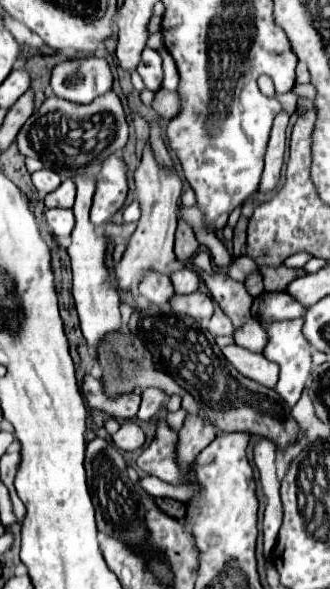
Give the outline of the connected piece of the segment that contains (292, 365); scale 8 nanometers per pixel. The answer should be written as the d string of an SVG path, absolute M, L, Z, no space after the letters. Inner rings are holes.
M302 319L270 323L270 325L266 325L266 331L270 335L270 341L268 341L268 347L264 349L264 357L268 361L274 361L280 365L280 379L274 389L278 391L278 395L282 395L282 399L288 403L288 407L294 407L306 387L306 381L310 377L310 365L312 365L310 363L312 347L310 347L310 343L306 343L306 337L302 335Z

